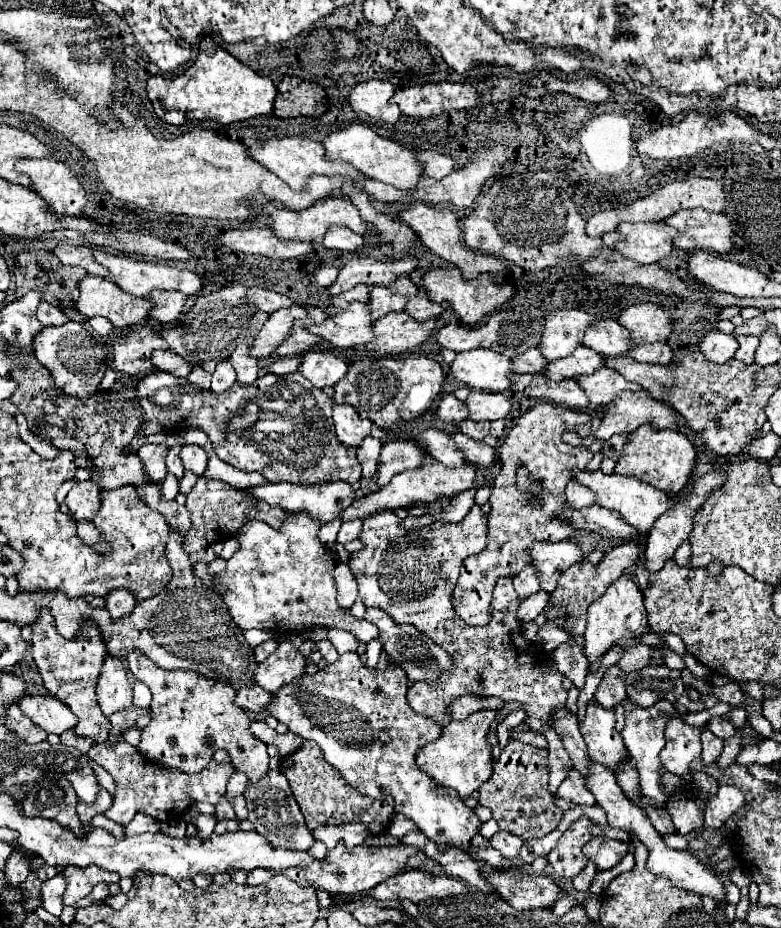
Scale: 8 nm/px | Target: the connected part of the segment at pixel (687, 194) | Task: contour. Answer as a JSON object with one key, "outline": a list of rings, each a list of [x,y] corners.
{"outline":[[[688,176],[682,180],[674,180],[670,184],[664,184],[660,190],[652,192],[650,196],[638,198],[636,202],[626,204],[622,208],[612,208],[612,210],[592,214],[586,220],[586,234],[602,236],[606,232],[614,232],[618,228],[618,224],[622,224],[622,222],[662,222],[682,208],[704,208],[710,212],[726,212],[726,206],[728,206],[728,200],[726,200],[726,188],[724,188],[722,180]]]}

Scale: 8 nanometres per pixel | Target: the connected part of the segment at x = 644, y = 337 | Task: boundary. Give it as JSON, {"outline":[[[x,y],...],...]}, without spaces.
{"outline":[[[652,302],[626,308],[618,322],[632,332],[632,342],[636,346],[666,342],[674,328],[674,320],[670,318],[670,314],[662,306]]]}

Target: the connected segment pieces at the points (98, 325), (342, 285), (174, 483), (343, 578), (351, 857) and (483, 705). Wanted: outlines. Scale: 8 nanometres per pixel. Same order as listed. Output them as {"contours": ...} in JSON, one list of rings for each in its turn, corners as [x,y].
{"contours":[[[[90,318],[88,322],[90,322],[90,326],[92,326],[100,336],[108,336],[108,334],[112,332],[112,328],[114,328],[106,318]]],[[[410,254],[400,258],[352,258],[346,262],[338,274],[338,280],[328,288],[330,294],[346,292],[354,286],[368,284],[368,286],[390,286],[394,278],[408,276],[412,270],[418,268],[418,260]]],[[[168,474],[166,480],[162,482],[162,494],[164,494],[168,500],[174,500],[174,498],[176,498],[176,494],[178,494],[178,480],[176,480],[172,474]]],[[[337,564],[334,570],[337,588],[337,602],[345,609],[350,609],[358,597],[358,586],[348,564]]],[[[338,844],[334,850],[328,850],[326,858],[322,860],[324,866],[334,866],[338,868],[338,872],[332,870],[320,870],[320,872],[312,872],[312,870],[304,870],[306,880],[312,882],[316,888],[328,892],[328,894],[356,894],[356,892],[364,892],[374,888],[376,884],[384,882],[386,878],[394,876],[396,872],[400,872],[406,866],[406,860],[416,854],[418,850],[412,846],[356,846],[356,848],[346,848],[344,844]]],[[[462,696],[462,698],[456,698],[456,700],[452,702],[452,706],[450,706],[450,712],[452,712],[452,718],[454,718],[454,720],[462,720],[462,718],[466,718],[468,714],[478,712],[478,710],[494,710],[498,722],[504,720],[504,702],[502,702],[500,698]]]]}

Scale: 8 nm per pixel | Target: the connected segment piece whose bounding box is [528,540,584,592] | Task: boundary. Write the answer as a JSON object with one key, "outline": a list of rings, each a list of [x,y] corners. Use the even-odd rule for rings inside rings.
{"outline":[[[572,540],[534,542],[528,552],[534,558],[532,564],[538,568],[540,586],[546,592],[552,592],[556,588],[558,576],[562,576],[562,572],[566,572],[570,566],[584,558],[580,546]]]}

